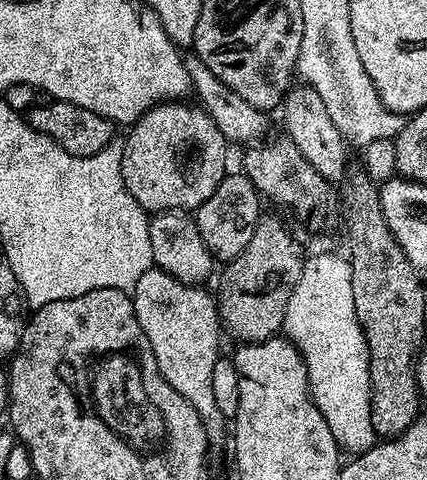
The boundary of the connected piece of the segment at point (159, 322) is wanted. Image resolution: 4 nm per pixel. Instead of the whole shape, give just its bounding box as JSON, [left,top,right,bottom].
[131,268,229,447]

